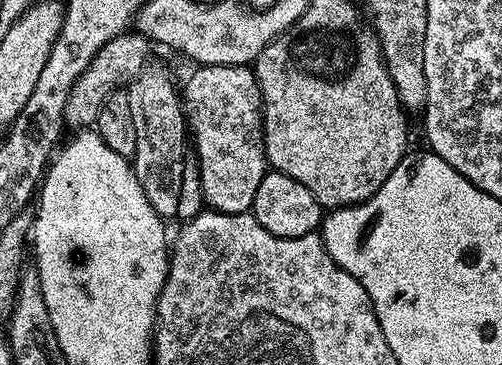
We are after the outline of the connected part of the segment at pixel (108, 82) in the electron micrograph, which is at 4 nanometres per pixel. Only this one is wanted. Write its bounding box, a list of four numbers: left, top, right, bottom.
[64,33,151,129]

